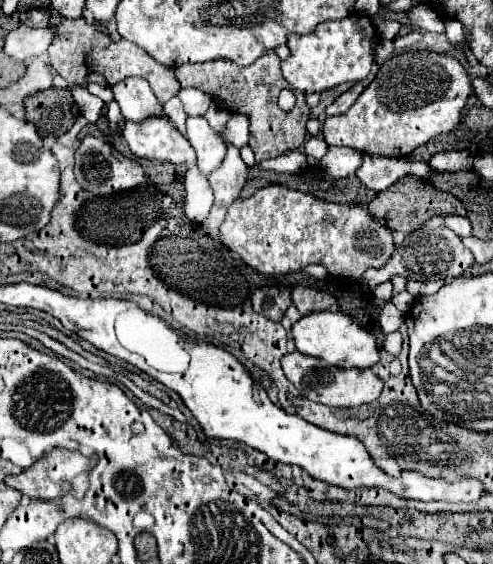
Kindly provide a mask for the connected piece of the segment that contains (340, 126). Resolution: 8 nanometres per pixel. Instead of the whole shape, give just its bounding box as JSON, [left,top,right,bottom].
[323,50,471,156]

